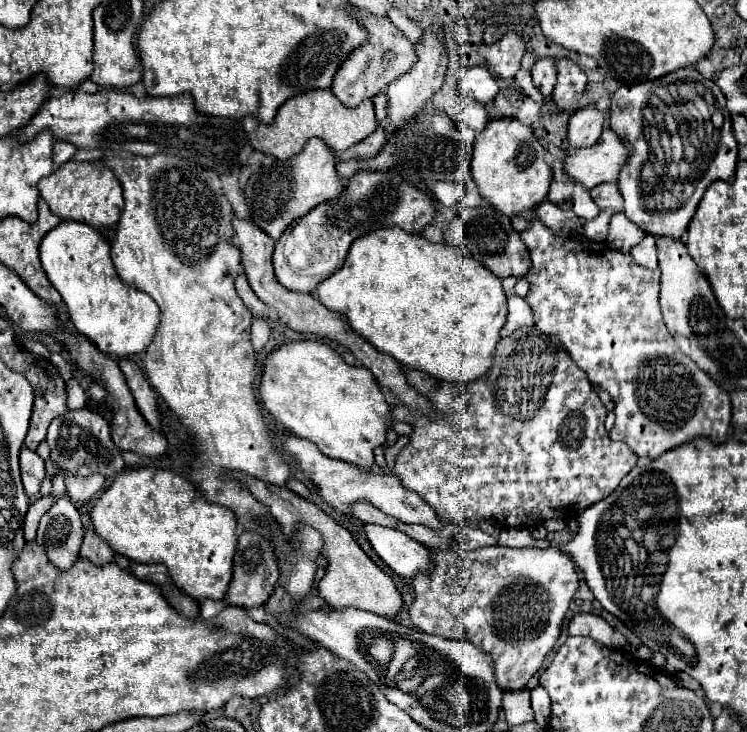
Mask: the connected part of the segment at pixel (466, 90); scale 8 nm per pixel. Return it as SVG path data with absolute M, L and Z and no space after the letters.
M483 66L469 68L467 72L463 72L463 76L459 80L459 94L471 96L473 100L477 100L481 104L491 102L497 96L497 92L499 92L497 80Z

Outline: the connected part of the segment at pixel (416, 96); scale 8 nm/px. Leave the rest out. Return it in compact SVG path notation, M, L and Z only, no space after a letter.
M431 26L423 30L421 40L417 42L417 62L415 66L403 74L401 78L393 80L387 86L387 96L389 96L389 132L393 132L397 126L401 126L403 122L407 122L409 118L413 118L417 112L421 112L425 108L425 104L431 100L431 96L441 88L443 78L445 78L445 70L449 64L449 56L447 56L447 46L445 46L445 36L439 28Z

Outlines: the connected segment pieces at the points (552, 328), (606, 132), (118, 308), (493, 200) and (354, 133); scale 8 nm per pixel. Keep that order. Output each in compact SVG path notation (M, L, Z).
M537 218L521 232L521 238L531 254L531 270L527 280L531 290L527 302L535 312L535 326L557 338L571 354L577 366L587 372L593 384L605 388L615 400L615 426L609 432L611 440L625 442L637 456L655 460L665 450L685 444L697 436L707 436L713 442L723 442L729 436L731 400L705 370L681 354L673 336L669 334L659 310L659 270L639 266L631 254L617 254L603 242L591 242L585 236L563 238L545 228Z
M603 126L599 140L591 148L575 150L575 154L565 158L565 172L591 190L601 182L615 182L627 158L627 146L613 134L611 126Z
M61 220L41 240L39 256L47 278L67 306L75 330L93 340L101 352L129 358L149 346L159 322L159 308L143 290L121 282L111 262L111 246L97 228L79 220Z
M491 118L489 124L485 126L485 130L479 132L477 140L475 140L475 150L473 150L473 180L477 184L479 194L493 208L497 208L499 212L503 212L509 218L515 218L515 216L521 216L523 212L525 212L525 216L529 216L535 210L535 206L547 198L549 184L553 180L553 172L551 172L549 164L545 162L545 148L539 142L539 138L533 134L531 128L523 126L515 118Z
M329 88L311 90L311 92L297 94L297 96L289 98L279 108L273 124L259 122L253 116L245 116L241 122L243 122L243 128L245 128L247 136L249 136L251 146L255 150L261 150L265 154L275 156L277 160L287 160L293 154L301 152L301 148L313 136L323 138L335 152L343 152L349 146L361 142L363 138L367 138L369 134L373 134L377 130L377 120L375 120L375 110L373 110L371 100L361 102L357 108L347 108L337 100L337 96Z

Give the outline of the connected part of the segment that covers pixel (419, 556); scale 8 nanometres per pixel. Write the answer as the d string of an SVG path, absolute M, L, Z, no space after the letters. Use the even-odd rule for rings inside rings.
M365 524L365 532L379 558L401 578L411 580L417 574L431 570L429 548L411 536L377 524Z

